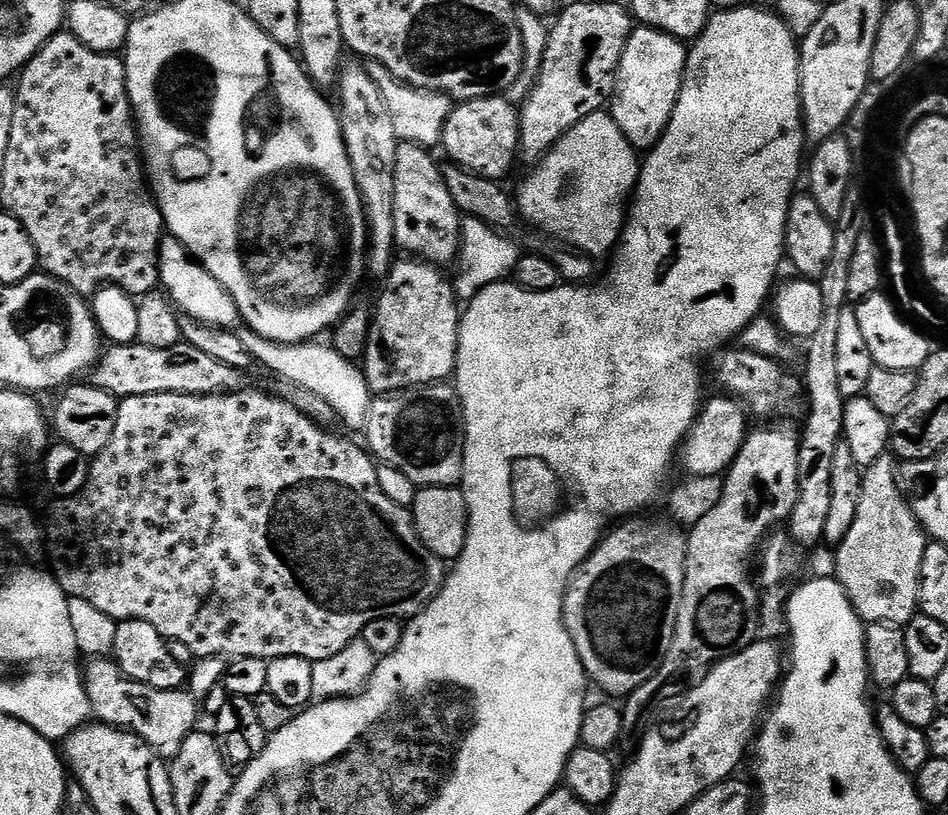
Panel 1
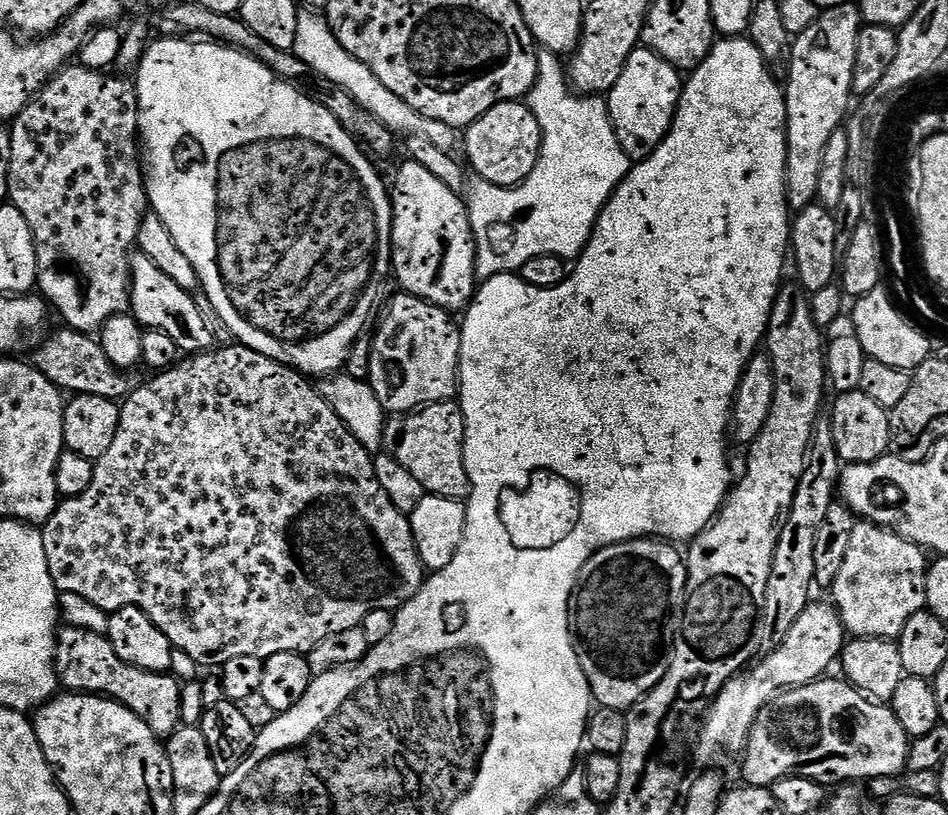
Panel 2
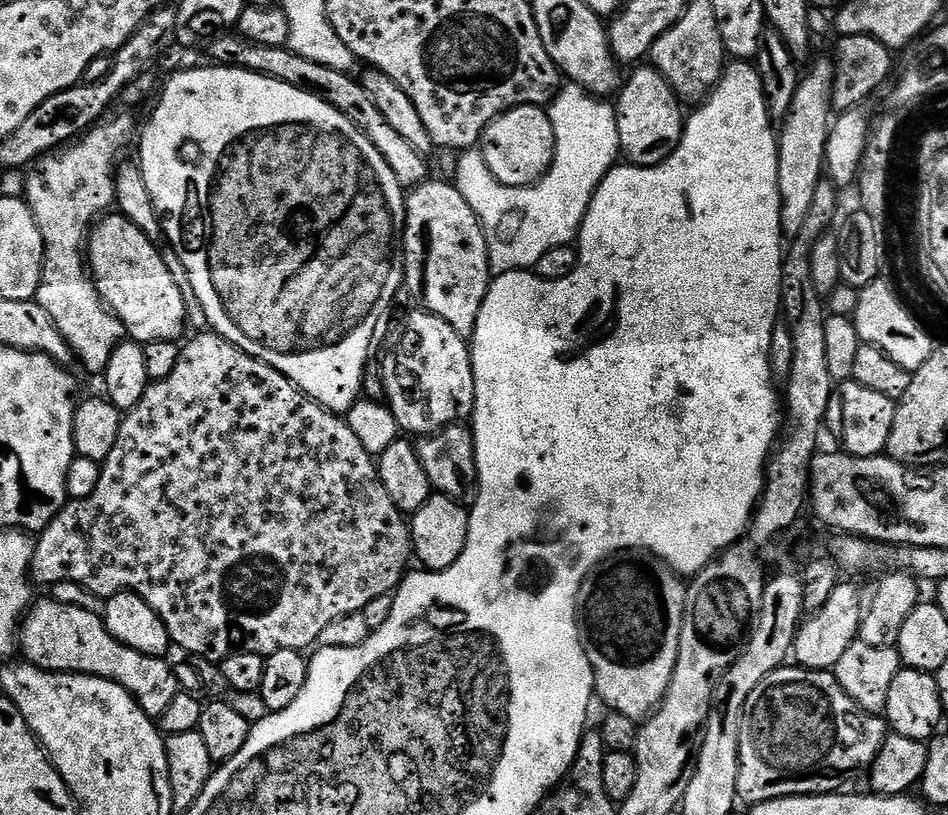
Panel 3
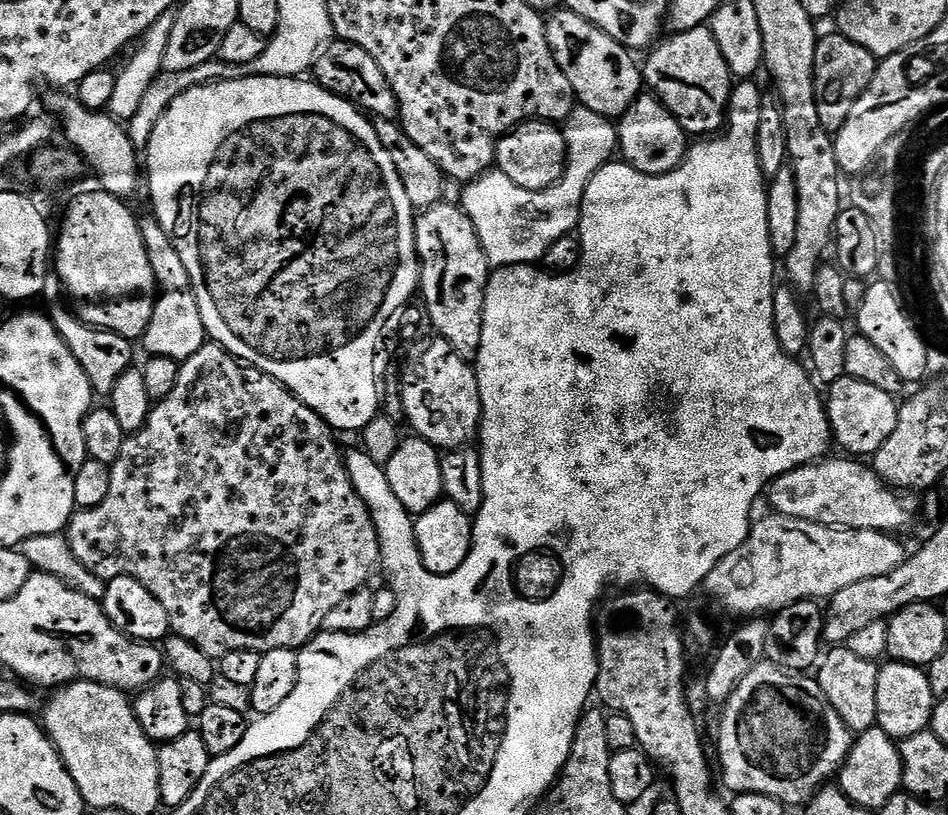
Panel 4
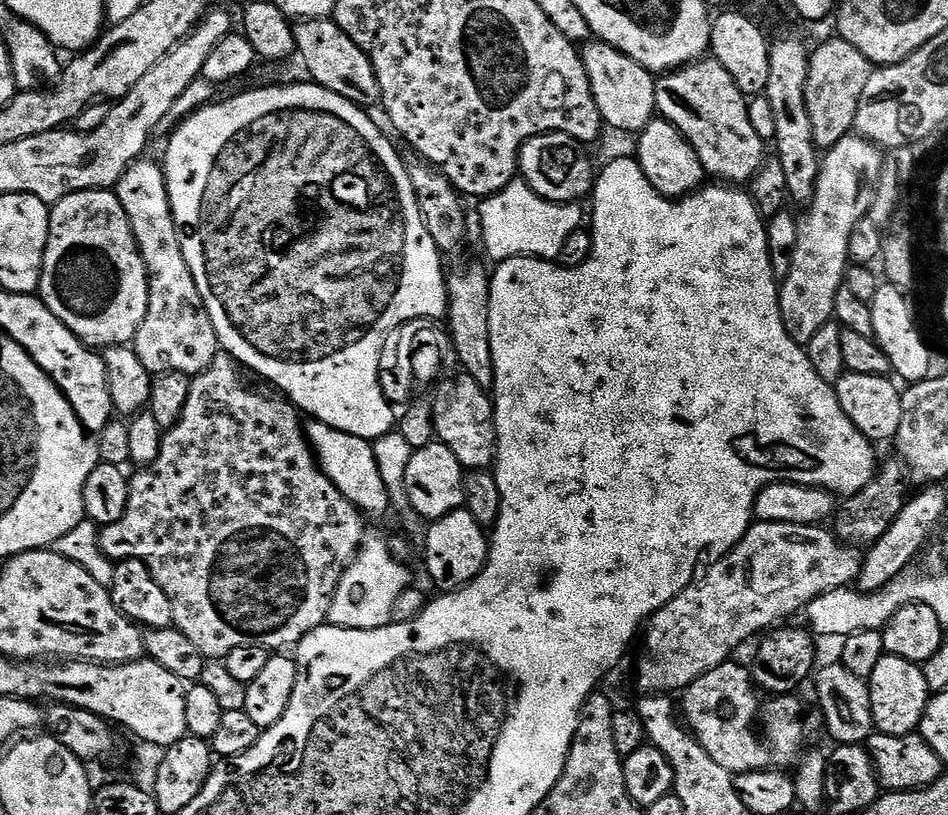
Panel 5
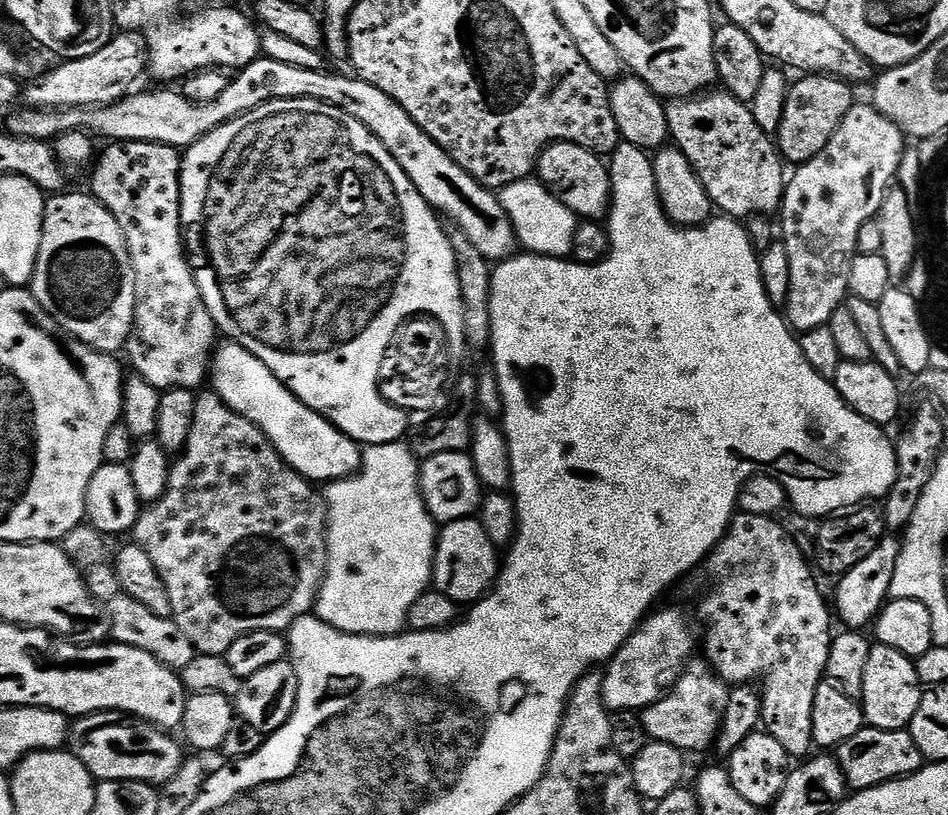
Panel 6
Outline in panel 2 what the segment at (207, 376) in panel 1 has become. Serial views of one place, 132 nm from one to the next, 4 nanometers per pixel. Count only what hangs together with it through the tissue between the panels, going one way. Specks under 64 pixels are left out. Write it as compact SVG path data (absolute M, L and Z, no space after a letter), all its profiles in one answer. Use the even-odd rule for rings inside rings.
M67 326L61 327L61 332L53 334L49 340L40 344L36 352L34 366L57 388L68 394L78 396L97 396L107 400L123 401L131 394L134 381L127 371L118 369L110 358L106 358L106 350L102 350L99 339L93 338L87 332L76 332Z

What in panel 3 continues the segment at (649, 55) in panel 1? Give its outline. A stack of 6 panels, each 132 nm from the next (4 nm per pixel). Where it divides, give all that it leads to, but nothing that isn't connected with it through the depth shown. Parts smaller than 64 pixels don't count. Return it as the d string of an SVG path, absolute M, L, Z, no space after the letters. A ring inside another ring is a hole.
M644 66L633 67L629 76L627 73L618 89L614 107L623 159L638 168L653 168L655 164L664 163L664 159L680 145L686 112L680 109L680 97L660 72L651 66L640 67Z

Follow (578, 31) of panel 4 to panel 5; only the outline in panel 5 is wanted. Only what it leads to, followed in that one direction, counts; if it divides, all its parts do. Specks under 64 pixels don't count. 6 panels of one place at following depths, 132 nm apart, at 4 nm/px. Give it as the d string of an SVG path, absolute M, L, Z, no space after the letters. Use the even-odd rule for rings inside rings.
M592 42L587 45L588 49L583 49L582 55L584 58L584 69L586 70L586 74L590 78L590 90L594 94L594 102L598 102L598 110L602 114L602 118L604 119L605 125L609 129L617 128L620 132L632 132L632 134L639 134L643 128L646 127L649 122L657 115L656 111L656 81L657 77L653 75L653 73L649 72L647 68L643 68L641 64L638 62L634 62L634 58L630 58L626 54L622 54L616 48L612 48L609 44L605 44L603 42Z

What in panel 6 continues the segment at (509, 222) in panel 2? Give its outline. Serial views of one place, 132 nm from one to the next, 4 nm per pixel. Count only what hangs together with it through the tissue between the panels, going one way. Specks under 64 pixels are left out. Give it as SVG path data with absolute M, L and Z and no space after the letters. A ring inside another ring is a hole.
M539 179L519 180L499 189L498 195L502 210L516 231L519 247L525 253L553 258L564 258L571 253L578 218L565 204L558 202L558 198L554 198L554 194L550 194Z

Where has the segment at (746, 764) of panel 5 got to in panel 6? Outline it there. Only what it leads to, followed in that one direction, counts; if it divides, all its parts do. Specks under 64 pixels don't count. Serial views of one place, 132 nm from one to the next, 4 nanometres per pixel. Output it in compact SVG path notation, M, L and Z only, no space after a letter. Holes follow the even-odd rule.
M693 659L660 700L643 709L649 741L666 742L685 754L700 752L703 748L711 749L720 734L720 723L726 710L729 691L729 685L703 659Z

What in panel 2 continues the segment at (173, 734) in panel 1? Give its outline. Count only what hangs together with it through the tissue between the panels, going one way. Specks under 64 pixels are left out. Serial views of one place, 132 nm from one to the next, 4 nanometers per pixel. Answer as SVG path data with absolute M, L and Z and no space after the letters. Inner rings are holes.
M61 627L56 641L56 674L59 683L63 687L65 684L68 692L106 696L110 700L125 704L158 737L167 738L181 727L181 681L171 674L147 672L138 666L122 662L122 658L114 654L114 646L108 641L107 635L85 628Z

